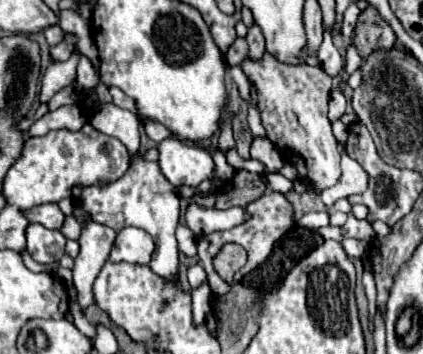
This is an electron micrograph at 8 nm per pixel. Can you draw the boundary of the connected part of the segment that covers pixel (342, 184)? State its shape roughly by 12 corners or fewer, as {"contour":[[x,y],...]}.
{"contour":[[342,164],[338,184],[320,196],[326,206],[364,192],[368,174],[360,164]]}

